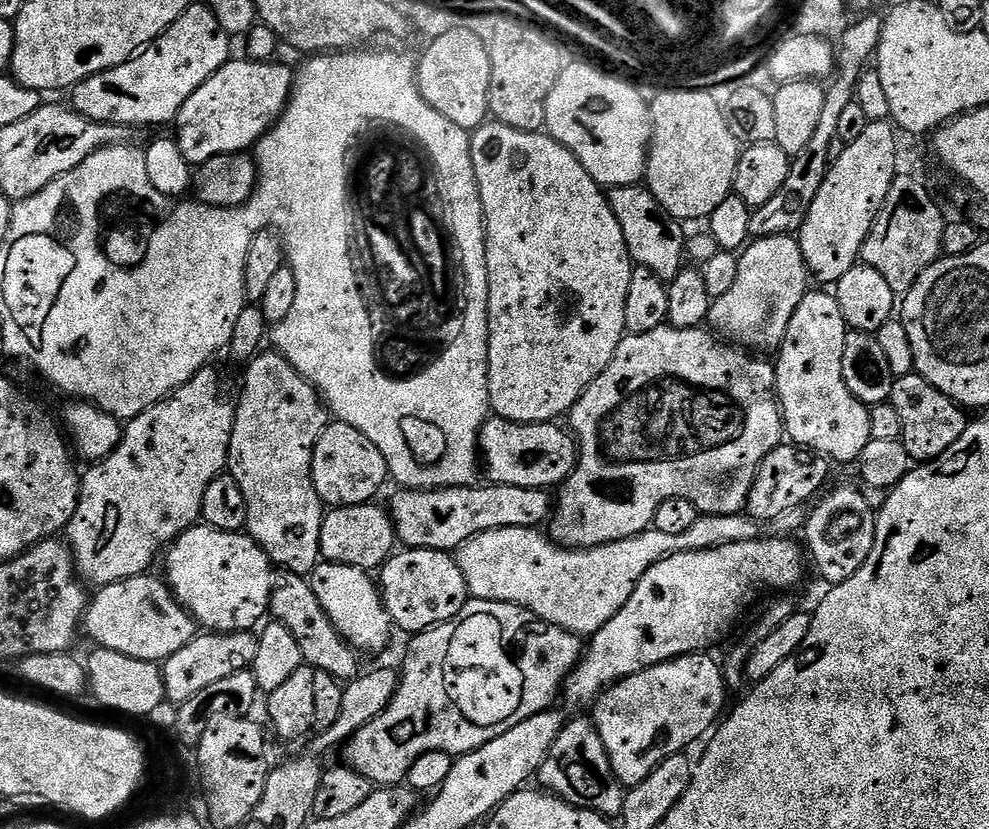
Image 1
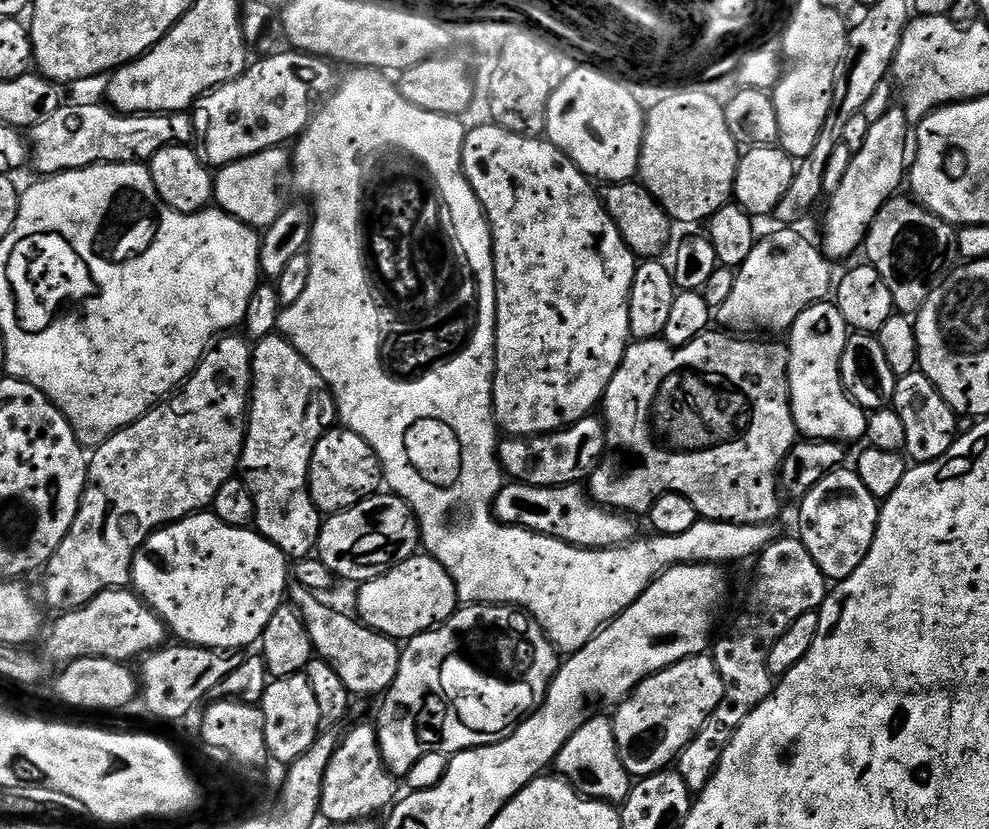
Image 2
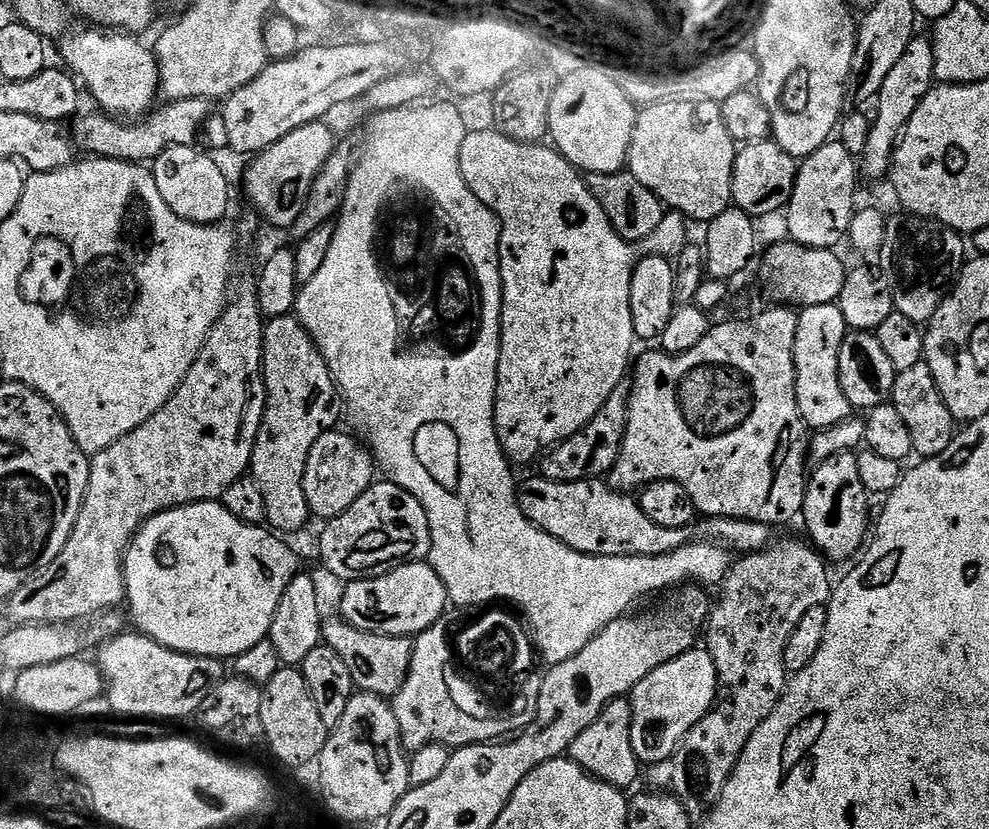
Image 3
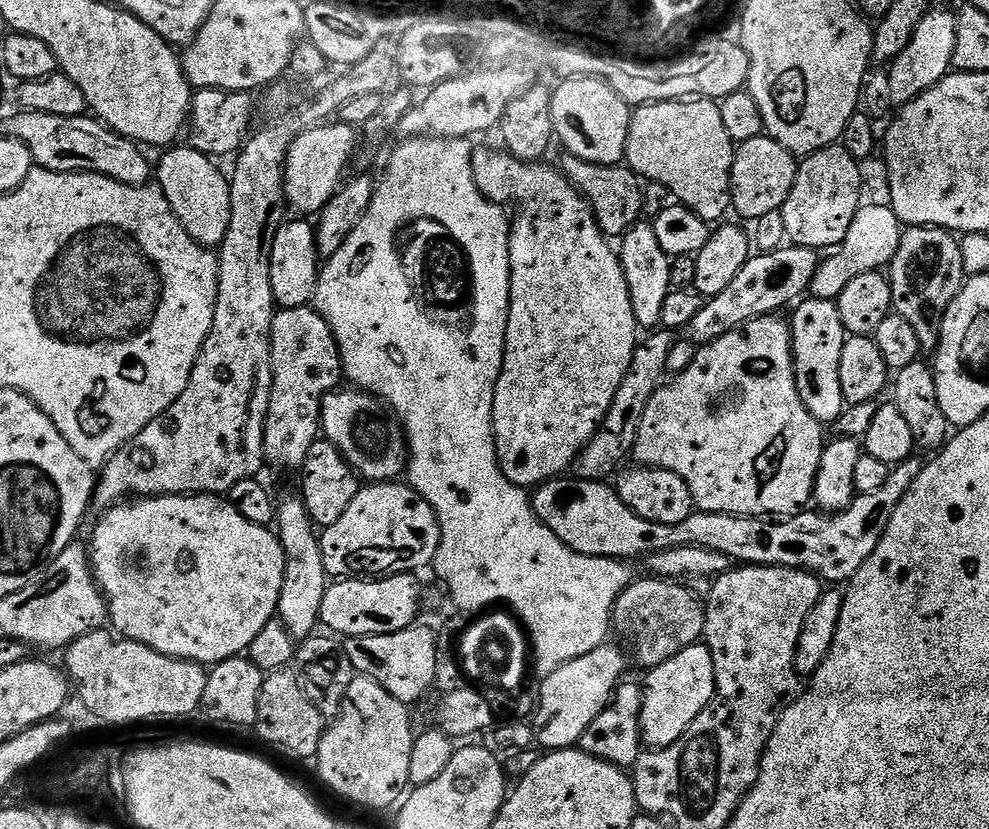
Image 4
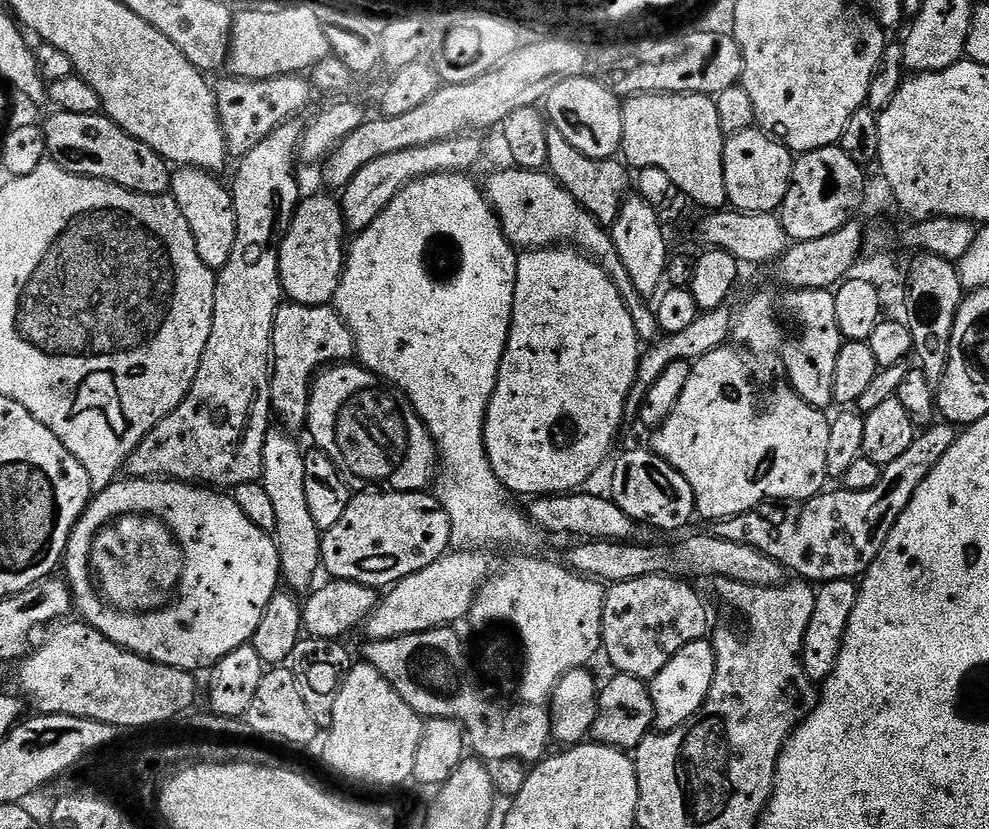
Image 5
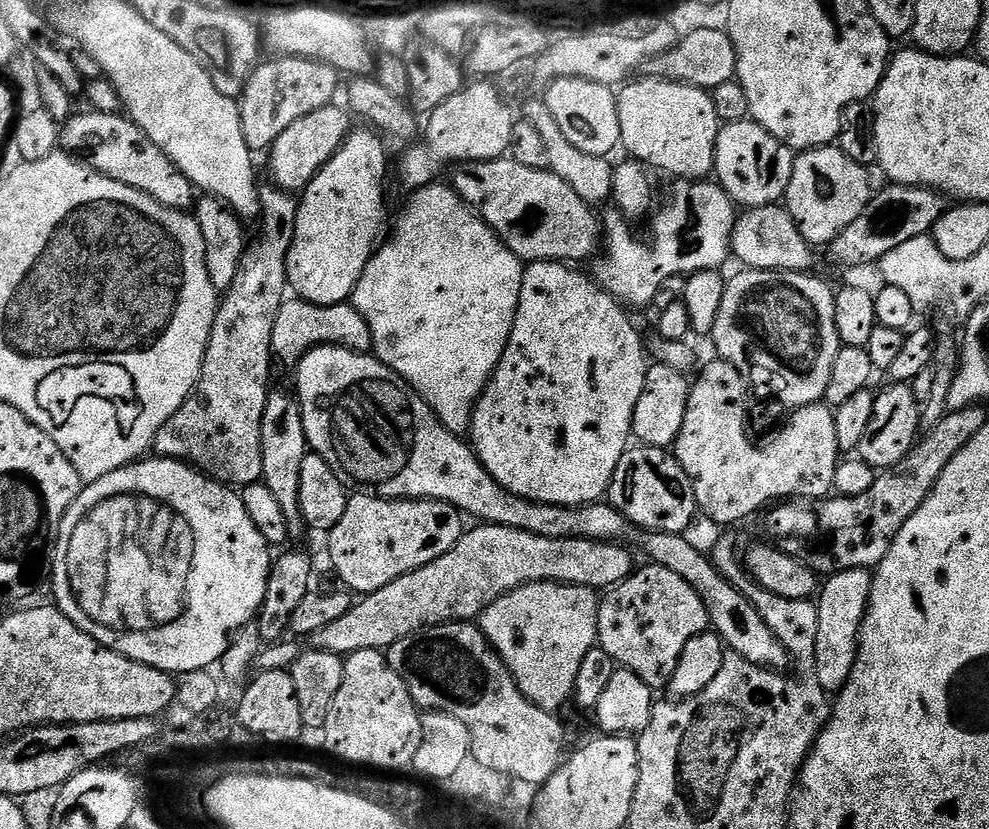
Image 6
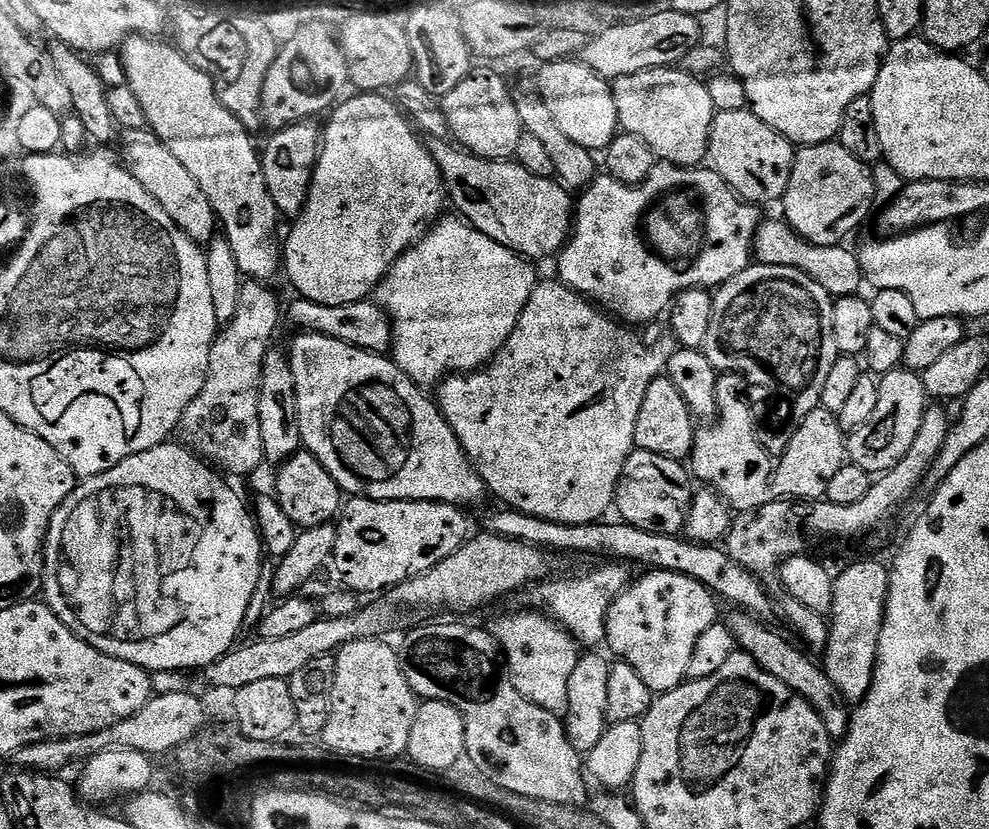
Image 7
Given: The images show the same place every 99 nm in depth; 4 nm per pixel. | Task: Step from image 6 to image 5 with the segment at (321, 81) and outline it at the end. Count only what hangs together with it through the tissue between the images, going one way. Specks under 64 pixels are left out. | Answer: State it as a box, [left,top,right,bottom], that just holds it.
[215,75,314,158]

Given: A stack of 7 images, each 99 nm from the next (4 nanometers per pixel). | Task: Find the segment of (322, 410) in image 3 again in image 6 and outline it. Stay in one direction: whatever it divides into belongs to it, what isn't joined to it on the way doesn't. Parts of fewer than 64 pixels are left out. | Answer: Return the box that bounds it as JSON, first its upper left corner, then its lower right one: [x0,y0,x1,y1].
[272,298,372,370]

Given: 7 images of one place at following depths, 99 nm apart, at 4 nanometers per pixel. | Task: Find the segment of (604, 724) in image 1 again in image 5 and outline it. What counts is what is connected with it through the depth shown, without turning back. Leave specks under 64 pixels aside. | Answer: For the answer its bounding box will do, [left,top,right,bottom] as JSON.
[650,639,716,732]

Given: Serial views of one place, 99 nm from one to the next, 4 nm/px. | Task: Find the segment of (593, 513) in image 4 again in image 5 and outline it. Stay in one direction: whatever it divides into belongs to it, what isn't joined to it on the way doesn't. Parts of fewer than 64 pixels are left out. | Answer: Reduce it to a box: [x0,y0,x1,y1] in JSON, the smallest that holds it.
[714,422,958,584]

